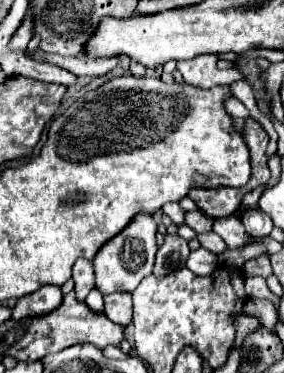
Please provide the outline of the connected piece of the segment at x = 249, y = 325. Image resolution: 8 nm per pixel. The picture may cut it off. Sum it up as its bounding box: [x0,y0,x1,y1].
[235,316,261,348]

